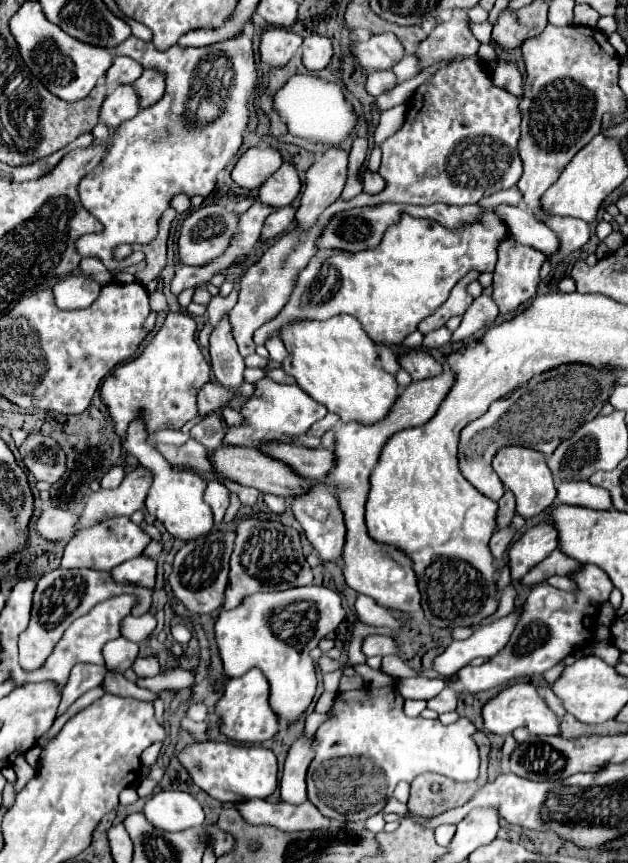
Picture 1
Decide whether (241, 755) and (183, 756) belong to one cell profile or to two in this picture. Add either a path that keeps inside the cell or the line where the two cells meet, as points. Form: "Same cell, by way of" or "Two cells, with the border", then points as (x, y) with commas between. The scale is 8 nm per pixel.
Same cell, by way of (236, 764)

